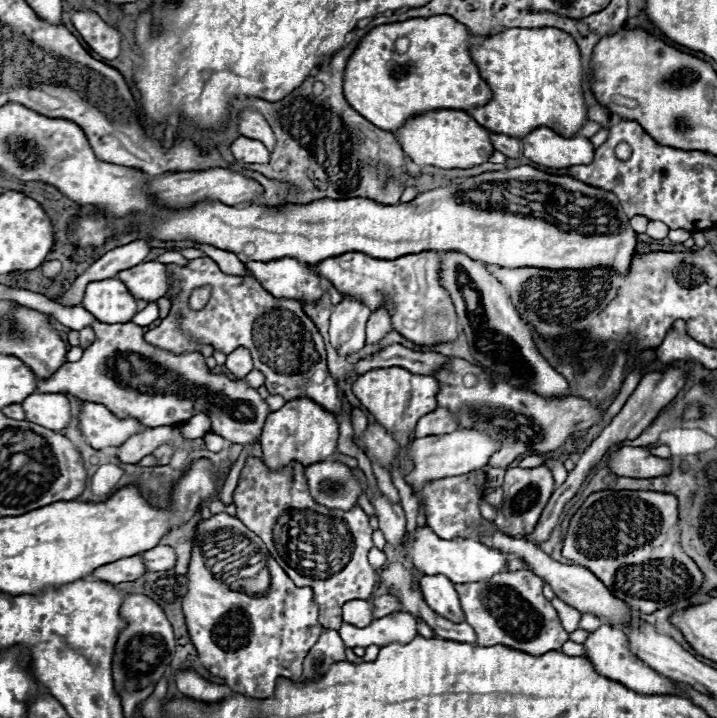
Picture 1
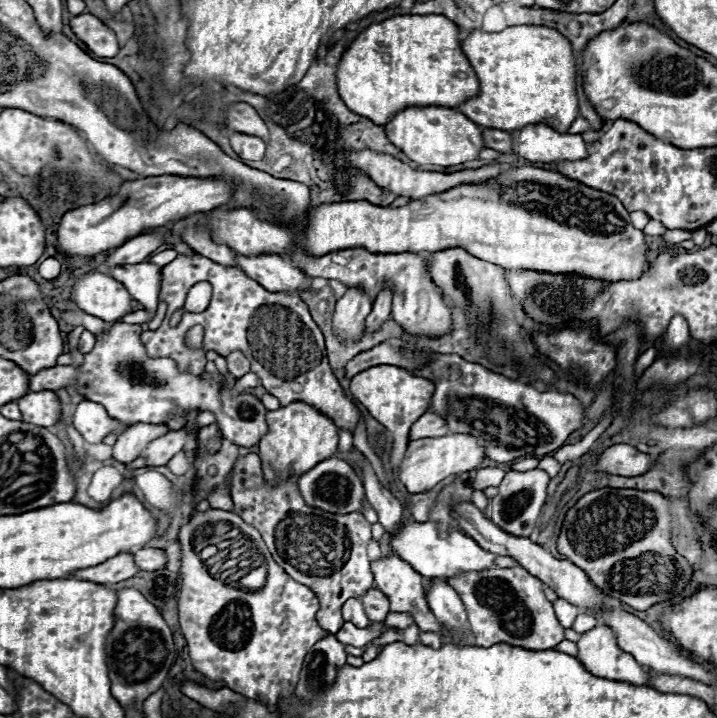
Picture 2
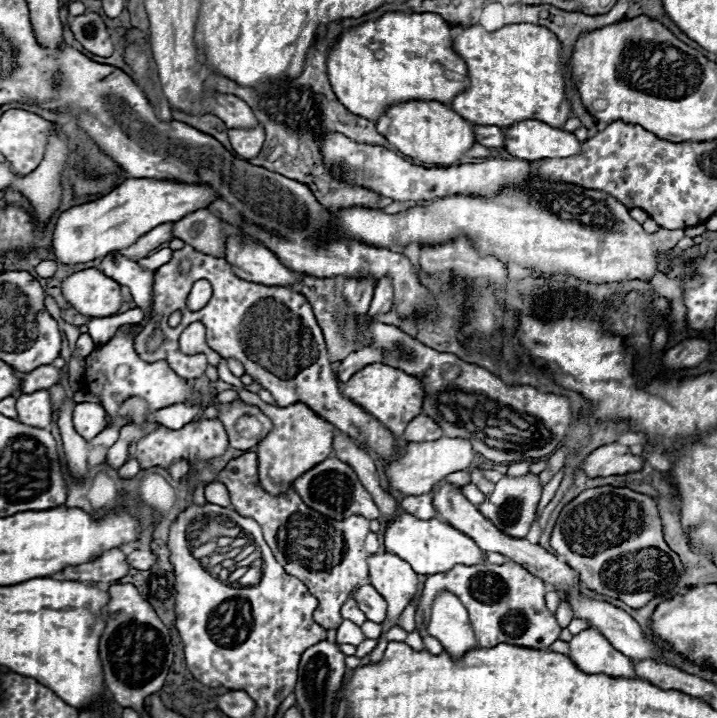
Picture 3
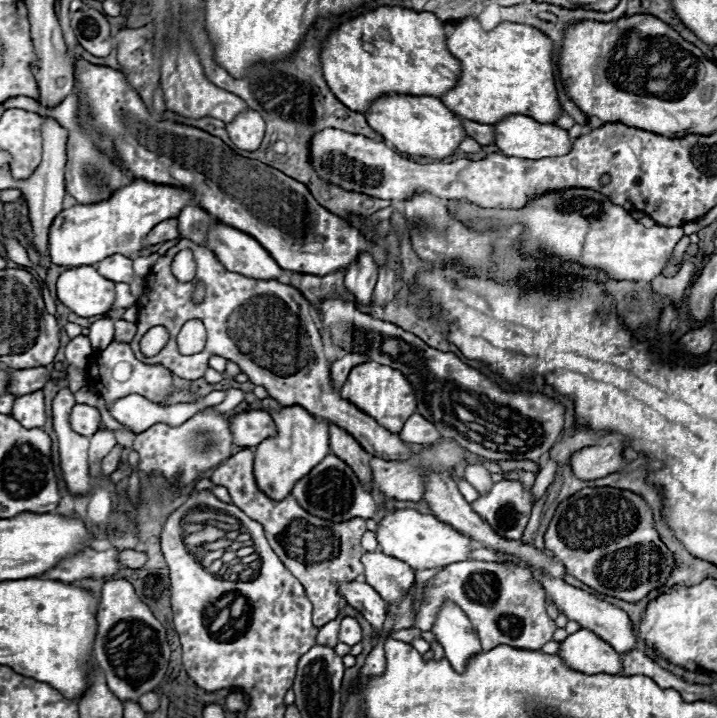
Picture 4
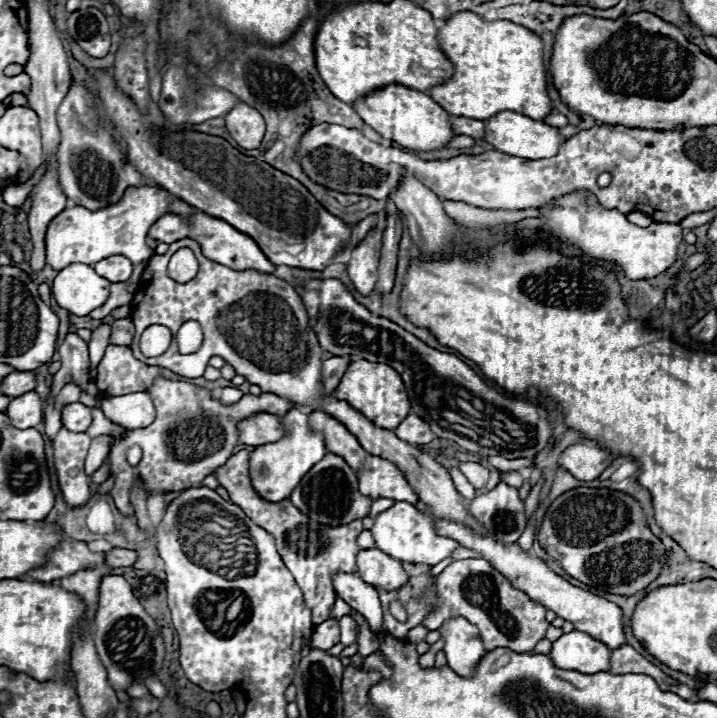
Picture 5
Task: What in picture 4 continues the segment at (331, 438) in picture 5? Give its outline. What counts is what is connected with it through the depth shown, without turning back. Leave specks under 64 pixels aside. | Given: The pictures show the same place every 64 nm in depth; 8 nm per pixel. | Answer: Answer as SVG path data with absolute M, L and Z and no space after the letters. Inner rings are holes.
M330 424L330 452L344 460L354 470L358 480L372 492L374 474L370 468L370 454L366 454L362 446L348 432L340 430L336 424Z

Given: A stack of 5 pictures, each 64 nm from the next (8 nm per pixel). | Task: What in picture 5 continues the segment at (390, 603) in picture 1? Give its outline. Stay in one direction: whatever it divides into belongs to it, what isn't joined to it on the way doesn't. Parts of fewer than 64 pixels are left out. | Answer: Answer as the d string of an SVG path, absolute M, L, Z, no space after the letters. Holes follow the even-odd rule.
M338 574L334 576L334 590L336 594L346 600L356 612L360 612L370 630L378 632L382 628L382 606L378 598L378 590L366 584L356 574Z

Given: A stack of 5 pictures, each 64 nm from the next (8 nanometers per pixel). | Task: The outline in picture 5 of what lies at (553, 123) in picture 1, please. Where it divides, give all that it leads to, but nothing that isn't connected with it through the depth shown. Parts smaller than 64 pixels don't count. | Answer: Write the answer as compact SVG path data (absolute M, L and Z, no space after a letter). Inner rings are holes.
M460 12L446 20L438 34L440 48L454 64L454 76L430 90L430 96L452 116L490 120L498 112L520 112L544 120L552 112L548 96L548 68L544 66L544 42L532 30L510 20L484 22L472 12Z

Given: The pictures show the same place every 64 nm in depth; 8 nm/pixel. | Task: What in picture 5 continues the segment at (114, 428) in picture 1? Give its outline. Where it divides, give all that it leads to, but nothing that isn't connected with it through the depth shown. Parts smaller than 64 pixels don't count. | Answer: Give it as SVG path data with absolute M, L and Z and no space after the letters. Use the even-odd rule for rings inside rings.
M74 402L62 410L62 422L70 432L88 432L92 424L92 408Z

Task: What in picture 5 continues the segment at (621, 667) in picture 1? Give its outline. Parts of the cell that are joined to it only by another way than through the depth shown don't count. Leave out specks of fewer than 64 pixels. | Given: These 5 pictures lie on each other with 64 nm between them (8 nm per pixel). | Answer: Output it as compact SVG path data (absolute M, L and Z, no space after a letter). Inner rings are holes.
M574 630L570 634L562 634L556 642L552 642L550 658L558 668L578 670L582 674L596 674L610 670L612 650L594 640L590 634Z

